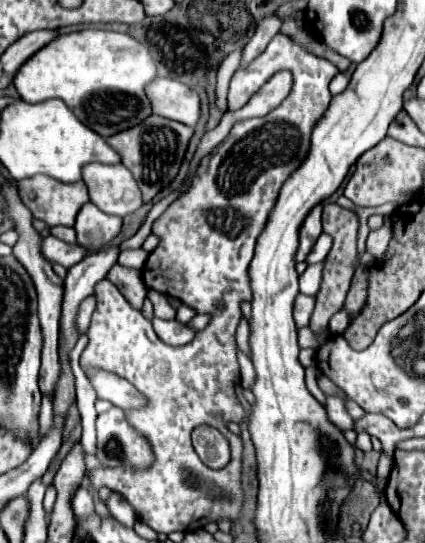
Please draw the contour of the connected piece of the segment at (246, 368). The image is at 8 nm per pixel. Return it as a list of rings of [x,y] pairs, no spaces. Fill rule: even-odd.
[[[238,349],[238,363],[240,363],[240,371],[242,371],[242,383],[246,389],[250,389],[252,379],[254,379],[254,367],[252,367],[252,361],[248,359],[248,355],[242,353],[240,349]]]

